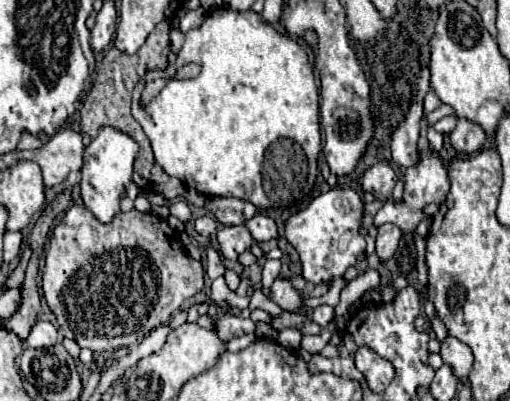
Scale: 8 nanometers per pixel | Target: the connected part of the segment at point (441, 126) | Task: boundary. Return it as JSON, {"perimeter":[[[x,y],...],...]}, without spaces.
{"perimeter":[[[445,116],[445,118],[441,118],[439,122],[435,122],[433,128],[435,128],[437,132],[449,134],[449,132],[455,128],[455,124],[457,124],[457,116]]]}

